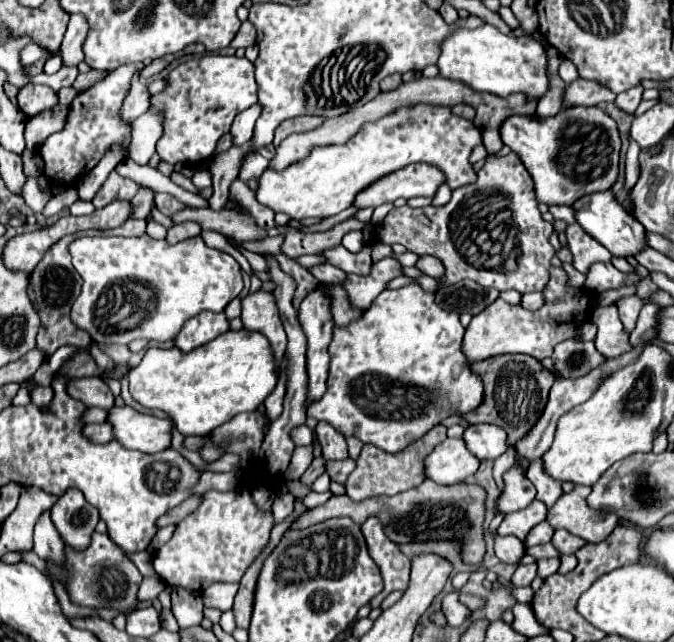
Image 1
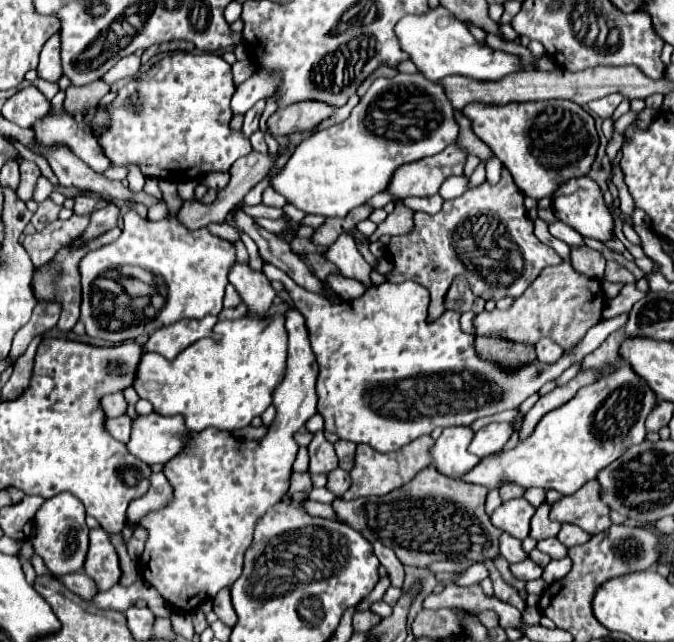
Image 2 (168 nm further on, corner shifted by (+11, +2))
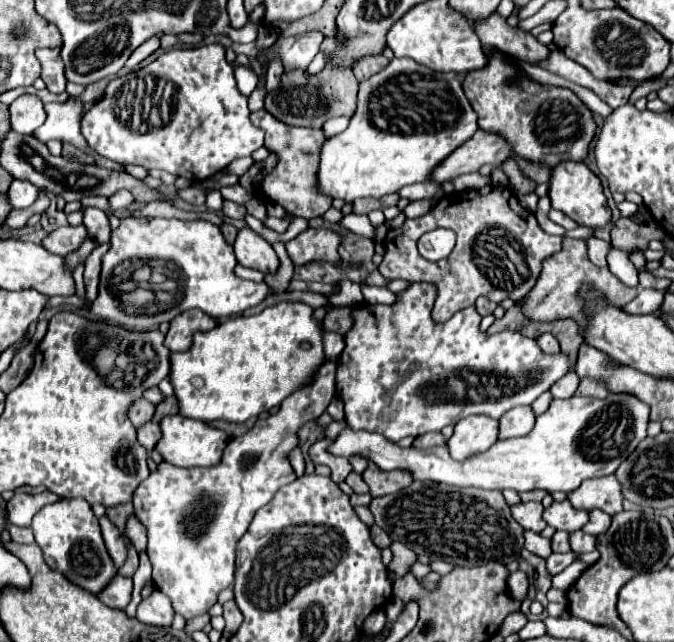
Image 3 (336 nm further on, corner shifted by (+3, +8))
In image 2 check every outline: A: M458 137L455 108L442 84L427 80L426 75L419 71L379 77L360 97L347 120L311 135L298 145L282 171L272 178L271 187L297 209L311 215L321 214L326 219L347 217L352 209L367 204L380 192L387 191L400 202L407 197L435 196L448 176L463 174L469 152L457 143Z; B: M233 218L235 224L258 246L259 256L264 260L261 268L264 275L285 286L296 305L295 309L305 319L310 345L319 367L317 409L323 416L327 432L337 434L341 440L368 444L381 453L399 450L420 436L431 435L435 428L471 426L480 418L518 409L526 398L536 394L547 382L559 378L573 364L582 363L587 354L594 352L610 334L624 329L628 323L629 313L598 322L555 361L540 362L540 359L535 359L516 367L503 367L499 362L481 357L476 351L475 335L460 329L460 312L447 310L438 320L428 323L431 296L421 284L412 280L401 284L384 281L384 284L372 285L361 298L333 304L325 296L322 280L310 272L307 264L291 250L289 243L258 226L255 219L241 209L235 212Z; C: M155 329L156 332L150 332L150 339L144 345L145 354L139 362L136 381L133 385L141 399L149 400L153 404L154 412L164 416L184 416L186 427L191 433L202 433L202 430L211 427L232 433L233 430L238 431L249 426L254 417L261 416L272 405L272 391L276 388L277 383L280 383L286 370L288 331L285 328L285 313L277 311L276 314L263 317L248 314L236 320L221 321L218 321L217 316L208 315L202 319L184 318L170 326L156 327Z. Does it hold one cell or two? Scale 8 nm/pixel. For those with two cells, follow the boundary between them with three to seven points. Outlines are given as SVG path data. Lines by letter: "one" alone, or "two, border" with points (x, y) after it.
A: two, border (456, 143), (453, 142), (433, 155), (401, 165), (393, 173), (387, 190)
B: two, border (264, 263), (272, 263), (279, 267), (297, 285), (324, 295)
C: two, border (219, 321), (211, 329), (211, 335), (199, 337), (171, 360), (159, 353), (145, 352)

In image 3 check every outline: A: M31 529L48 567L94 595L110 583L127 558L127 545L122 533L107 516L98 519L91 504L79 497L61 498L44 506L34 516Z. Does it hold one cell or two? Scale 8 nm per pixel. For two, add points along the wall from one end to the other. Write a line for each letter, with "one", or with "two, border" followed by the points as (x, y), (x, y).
A: two, border (99, 519), (98, 525), (103, 544), (111, 562), (117, 569)

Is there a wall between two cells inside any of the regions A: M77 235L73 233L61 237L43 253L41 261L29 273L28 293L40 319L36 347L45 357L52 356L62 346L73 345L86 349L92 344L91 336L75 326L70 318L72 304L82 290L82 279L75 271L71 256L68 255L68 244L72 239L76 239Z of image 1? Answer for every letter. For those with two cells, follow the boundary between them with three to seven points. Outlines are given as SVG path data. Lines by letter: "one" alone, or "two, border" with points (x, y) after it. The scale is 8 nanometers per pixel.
A: one

